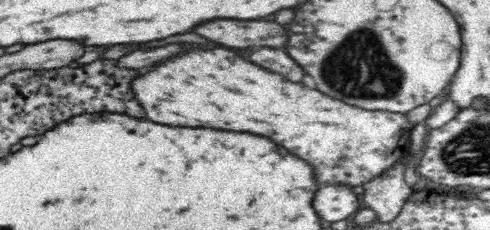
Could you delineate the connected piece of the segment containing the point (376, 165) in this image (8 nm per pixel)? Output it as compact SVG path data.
M215 48L215 50L189 50L189 52L183 52L177 54L175 58L169 58L165 64L157 64L153 68L149 68L145 74L137 76L133 82L131 82L131 90L135 94L135 98L141 102L145 114L149 120L153 122L159 122L159 124L169 124L169 126L211 126L211 128L221 128L221 130L247 130L247 132L253 132L253 134L263 134L263 136L269 136L271 140L275 140L277 144L285 146L289 152L293 152L295 156L311 162L311 166L315 168L317 172L317 180L323 184L344 184L355 186L362 186L373 180L373 178L379 177L390 166L396 164L396 162L404 161L410 154L410 135L409 130L412 128L412 123L407 120L407 115L395 112L389 112L383 110L361 110L361 108L355 108L355 106L349 106L345 102L339 102L339 100L333 100L325 94L321 94L319 90L311 90L311 88L305 88L303 84L295 84L295 82L289 82L285 80L283 76L279 74L273 74L269 70L263 70L261 66L257 64L251 64L247 60L243 60L235 50L227 50L227 48Z

